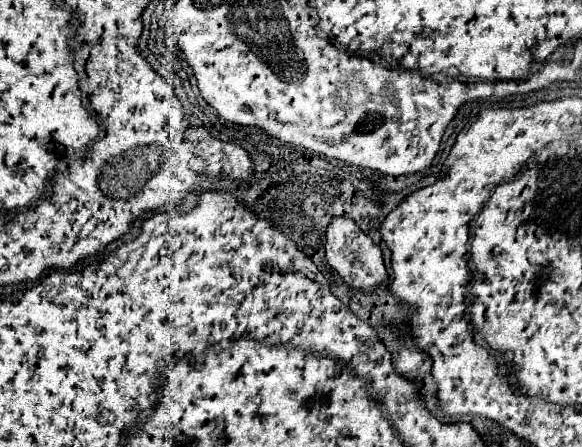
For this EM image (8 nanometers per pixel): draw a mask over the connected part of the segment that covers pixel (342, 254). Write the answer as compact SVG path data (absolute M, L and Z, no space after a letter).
M334 218L328 224L328 228L326 228L326 260L346 280L346 284L350 288L368 292L386 280L382 250L350 218Z

